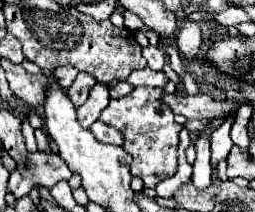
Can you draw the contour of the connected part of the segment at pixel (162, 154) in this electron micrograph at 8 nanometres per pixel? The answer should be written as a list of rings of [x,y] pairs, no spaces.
[[[134,88],[128,96],[110,100],[100,114],[100,122],[114,126],[124,136],[124,150],[134,158],[132,174],[140,176],[146,188],[154,188],[160,180],[174,176],[178,166],[178,134],[182,126],[176,124],[168,106],[160,106],[162,96],[162,88]]]

